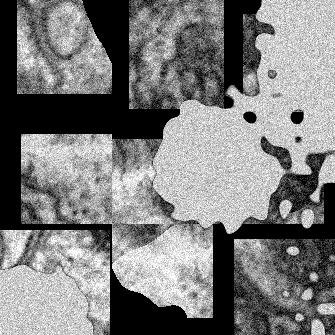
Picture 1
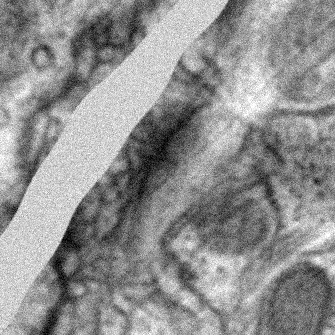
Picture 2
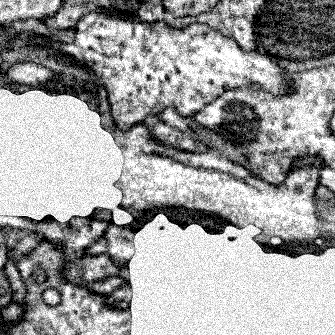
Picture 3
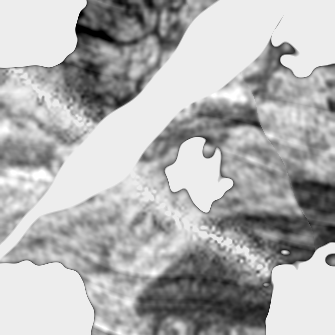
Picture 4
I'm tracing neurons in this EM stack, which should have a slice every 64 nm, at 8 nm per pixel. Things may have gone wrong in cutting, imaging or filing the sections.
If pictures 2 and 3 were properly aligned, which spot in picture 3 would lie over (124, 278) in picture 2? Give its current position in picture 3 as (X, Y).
(324, 219)

